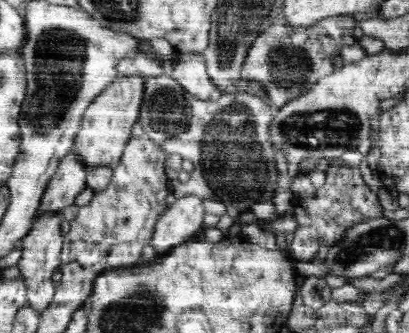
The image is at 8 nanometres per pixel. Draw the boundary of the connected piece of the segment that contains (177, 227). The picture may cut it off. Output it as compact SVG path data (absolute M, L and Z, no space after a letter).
M184 195L176 198L160 217L159 223L156 223L151 243L158 255L179 243L195 239L203 229L206 214L203 197Z

